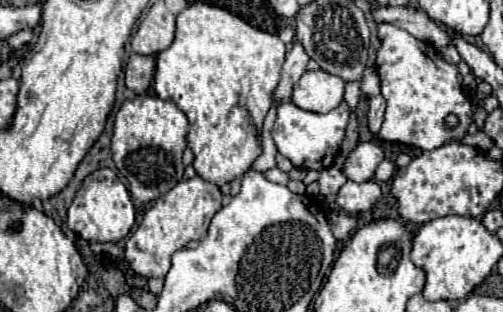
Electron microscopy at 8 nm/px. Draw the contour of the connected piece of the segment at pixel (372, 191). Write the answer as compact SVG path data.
M345 181L345 185L337 193L337 205L347 213L369 211L371 205L379 199L379 195L381 189L375 181L365 181L365 183Z

